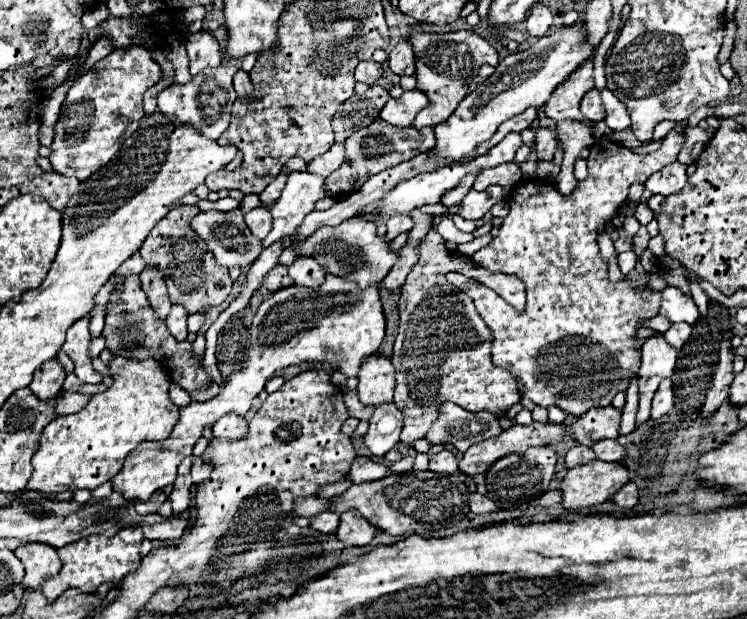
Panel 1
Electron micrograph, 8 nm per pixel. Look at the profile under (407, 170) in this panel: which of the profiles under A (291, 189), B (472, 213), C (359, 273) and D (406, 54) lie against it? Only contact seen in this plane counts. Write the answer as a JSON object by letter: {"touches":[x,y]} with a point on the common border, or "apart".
{"A":{"touches":[299,224]},"B":"apart","C":{"touches":[322,225]},"D":"apart"}

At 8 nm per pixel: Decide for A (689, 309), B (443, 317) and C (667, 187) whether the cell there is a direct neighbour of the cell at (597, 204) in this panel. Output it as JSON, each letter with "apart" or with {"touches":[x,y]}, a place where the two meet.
{"A":{"touches":[659,302]},"B":{"touches":[498,365]},"C":{"touches":[659,169]}}

